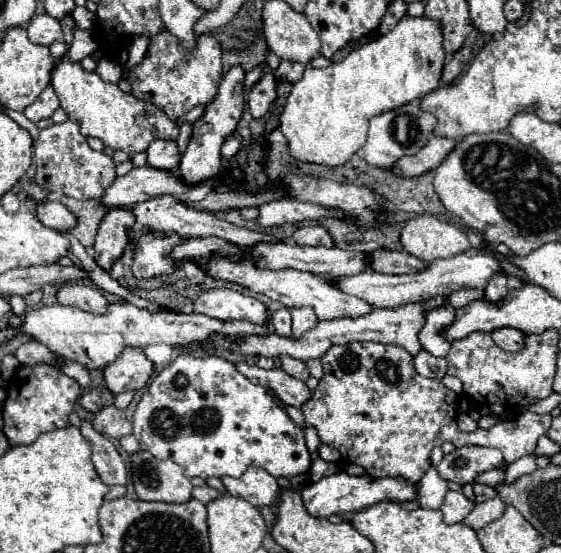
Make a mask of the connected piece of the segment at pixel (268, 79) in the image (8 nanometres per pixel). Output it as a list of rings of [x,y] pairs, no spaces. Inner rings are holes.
[[[265,74],[247,94],[247,106],[253,118],[263,118],[275,100],[275,78],[273,74]]]

